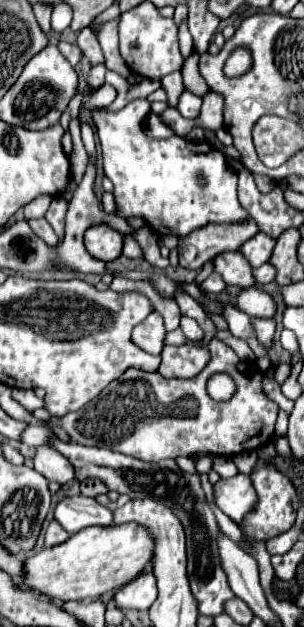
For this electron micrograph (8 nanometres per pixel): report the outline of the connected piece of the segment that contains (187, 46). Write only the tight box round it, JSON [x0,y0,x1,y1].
[178,20,193,59]

